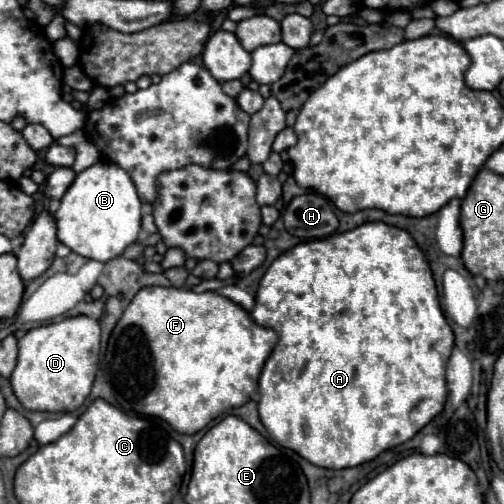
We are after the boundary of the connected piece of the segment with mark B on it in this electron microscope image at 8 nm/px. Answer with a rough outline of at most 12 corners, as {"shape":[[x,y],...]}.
{"shape":[[124,169],[76,173],[58,239],[102,263],[138,239],[142,201]]}

